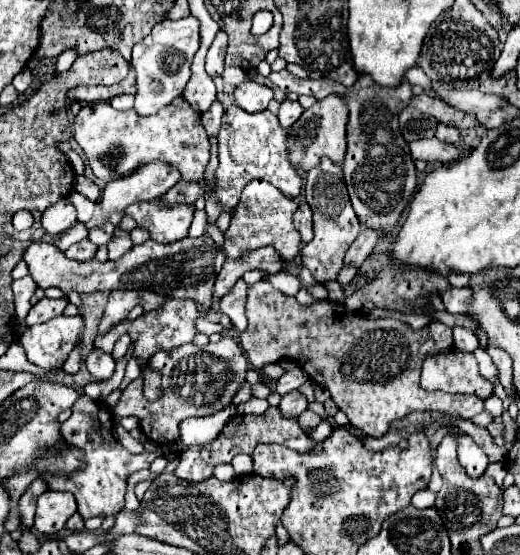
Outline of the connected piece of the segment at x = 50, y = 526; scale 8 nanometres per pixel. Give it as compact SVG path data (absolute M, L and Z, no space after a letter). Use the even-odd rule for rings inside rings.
M43 492L37 498L37 512L35 512L35 530L43 536L57 534L67 518L77 512L77 502L69 492Z

